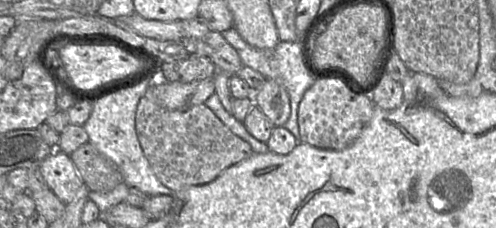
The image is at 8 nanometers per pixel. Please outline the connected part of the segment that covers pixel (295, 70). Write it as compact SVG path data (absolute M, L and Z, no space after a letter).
M234 28L221 33L225 40L237 51L243 66L248 66L260 72L267 79L276 80L286 88L290 99L291 112L283 127L294 135L298 143L302 143L298 128L298 108L305 92L315 83L315 79L310 76L302 63L299 40L295 42L280 41L273 49L258 49L245 42Z

